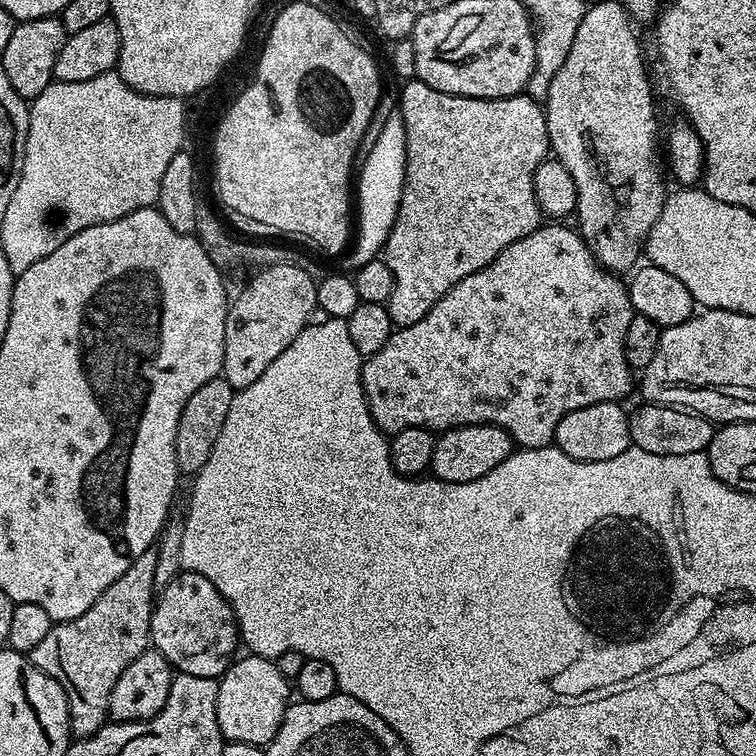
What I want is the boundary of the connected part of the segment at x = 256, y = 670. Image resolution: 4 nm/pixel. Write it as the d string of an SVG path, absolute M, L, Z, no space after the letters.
M251 654L242 656L233 659L224 675L219 677L216 699L218 726L225 741L267 746L278 734L278 726L288 709L290 681L269 657Z

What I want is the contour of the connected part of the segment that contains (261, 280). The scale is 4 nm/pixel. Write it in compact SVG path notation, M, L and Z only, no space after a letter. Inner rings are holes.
M298 264L261 268L253 276L256 277L237 296L235 293L226 314L222 378L230 382L234 390L250 386L250 382L255 382L263 374L266 366L270 366L270 362L274 362L274 358L278 358L278 354L282 354L282 350L286 350L286 346L290 346L290 342L294 342L294 338L298 338L298 334L302 334L302 330L308 327L311 311L317 306L317 281L313 273L302 270Z

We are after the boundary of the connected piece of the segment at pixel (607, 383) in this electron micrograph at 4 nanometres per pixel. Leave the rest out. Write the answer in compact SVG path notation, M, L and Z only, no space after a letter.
M548 222L526 234L526 238L518 238L518 242L506 246L506 250L502 250L502 254L482 266L482 270L462 278L462 282L442 294L442 298L434 302L431 310L418 318L418 322L397 327L386 346L382 346L378 354L363 361L360 370L362 386L370 414L381 432L395 434L407 428L431 428L433 433L441 434L451 428L490 424L504 430L513 445L520 448L546 448L555 441L558 422L562 422L562 418L566 418L570 410L582 410L582 406L594 406L598 402L620 402L631 388L633 391L634 372L629 368L624 353L626 326L630 326L634 315L627 283L617 273L609 272L601 265L579 231L575 227L567 228L568 226L564 222Z

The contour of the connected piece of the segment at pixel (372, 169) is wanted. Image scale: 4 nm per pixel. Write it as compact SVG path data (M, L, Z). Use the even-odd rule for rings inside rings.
M399 107L390 112L383 123L364 164L358 168L356 178L356 233L350 249L343 255L343 269L355 272L379 257L384 249L386 238L393 228L401 204L401 192L404 189L406 156L405 122Z

